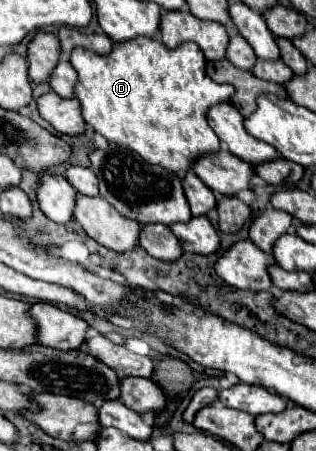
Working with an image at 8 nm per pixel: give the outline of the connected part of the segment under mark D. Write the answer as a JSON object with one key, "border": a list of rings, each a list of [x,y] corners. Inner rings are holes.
{"border":[[[129,39],[127,43],[119,45],[113,43],[109,55],[99,55],[83,47],[75,47],[71,51],[69,63],[79,77],[75,83],[75,97],[81,103],[83,119],[107,141],[125,145],[139,153],[147,163],[177,171],[181,177],[185,177],[197,157],[219,151],[219,139],[209,129],[205,113],[209,107],[227,101],[235,89],[229,83],[215,83],[207,75],[205,55],[195,43],[181,43],[181,47],[167,49],[157,39]]]}

